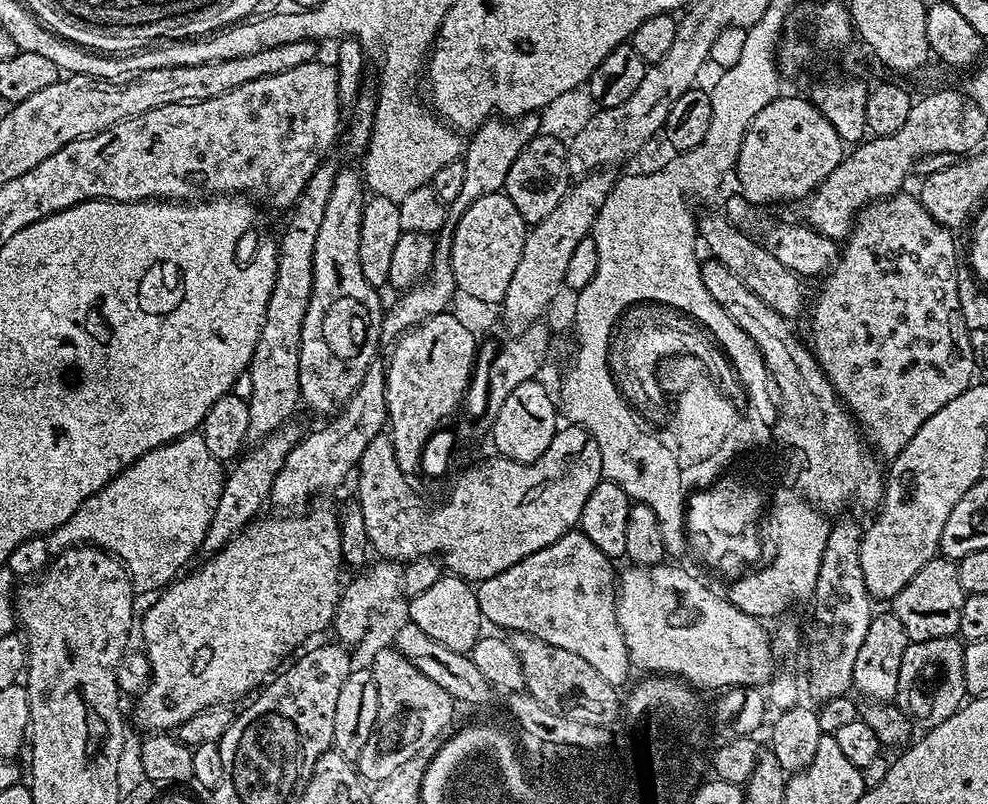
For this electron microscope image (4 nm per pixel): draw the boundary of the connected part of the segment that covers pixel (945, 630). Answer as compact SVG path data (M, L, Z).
M937 558L926 562L897 596L890 601L891 611L896 613L898 622L906 630L909 641L929 640L930 638L946 638L956 636L962 622L962 602L966 593L962 590L962 582L958 582L957 561Z

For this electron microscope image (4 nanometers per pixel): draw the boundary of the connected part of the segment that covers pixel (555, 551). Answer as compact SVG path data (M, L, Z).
M573 530L558 538L558 542L502 570L502 574L479 581L476 588L478 606L489 625L508 628L509 633L525 632L534 638L542 638L542 642L550 642L550 646L562 646L562 650L570 650L578 654L578 658L590 662L590 666L594 666L594 670L598 670L606 682L623 686L628 680L632 663L626 650L626 638L622 638L622 626L618 624L618 572L612 569L612 564L613 561L602 554L602 550L598 550L598 546L594 546L584 532Z

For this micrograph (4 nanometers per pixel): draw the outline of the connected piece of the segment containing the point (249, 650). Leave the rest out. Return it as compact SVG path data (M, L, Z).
M316 508L313 512L306 513L305 516L292 516L296 514L276 515L280 516L266 517L267 515L265 515L263 518L257 518L251 524L247 524L244 530L237 534L225 548L211 553L205 559L208 561L201 568L194 569L192 576L181 575L179 579L163 589L153 599L157 600L145 610L144 621L141 624L139 621L138 624L138 632L140 628L141 634L144 635L142 651L148 658L152 676L149 678L144 691L139 693L137 700L140 701L136 704L136 720L142 727L148 728L144 730L149 733L160 734L165 730L175 730L179 724L186 722L186 718L194 718L194 714L198 714L198 710L206 710L212 706L223 704L225 701L240 700L247 692L253 691L252 693L255 693L297 651L295 648L303 640L310 639L315 632L322 631L327 624L329 627L335 621L336 607L342 595L342 580L340 584L340 568L342 569L339 545L340 518L337 509Z

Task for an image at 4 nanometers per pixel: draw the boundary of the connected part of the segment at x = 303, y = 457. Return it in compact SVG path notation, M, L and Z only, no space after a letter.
M374 362L366 370L366 378L362 386L354 390L354 394L345 402L343 408L327 421L325 428L317 432L301 435L300 441L286 454L286 462L282 462L282 470L278 470L278 478L274 478L274 486L270 497L280 510L292 510L299 500L307 496L316 496L327 488L336 488L359 465L362 454L376 436L385 431L388 419L386 406L386 386L388 378L383 363Z

